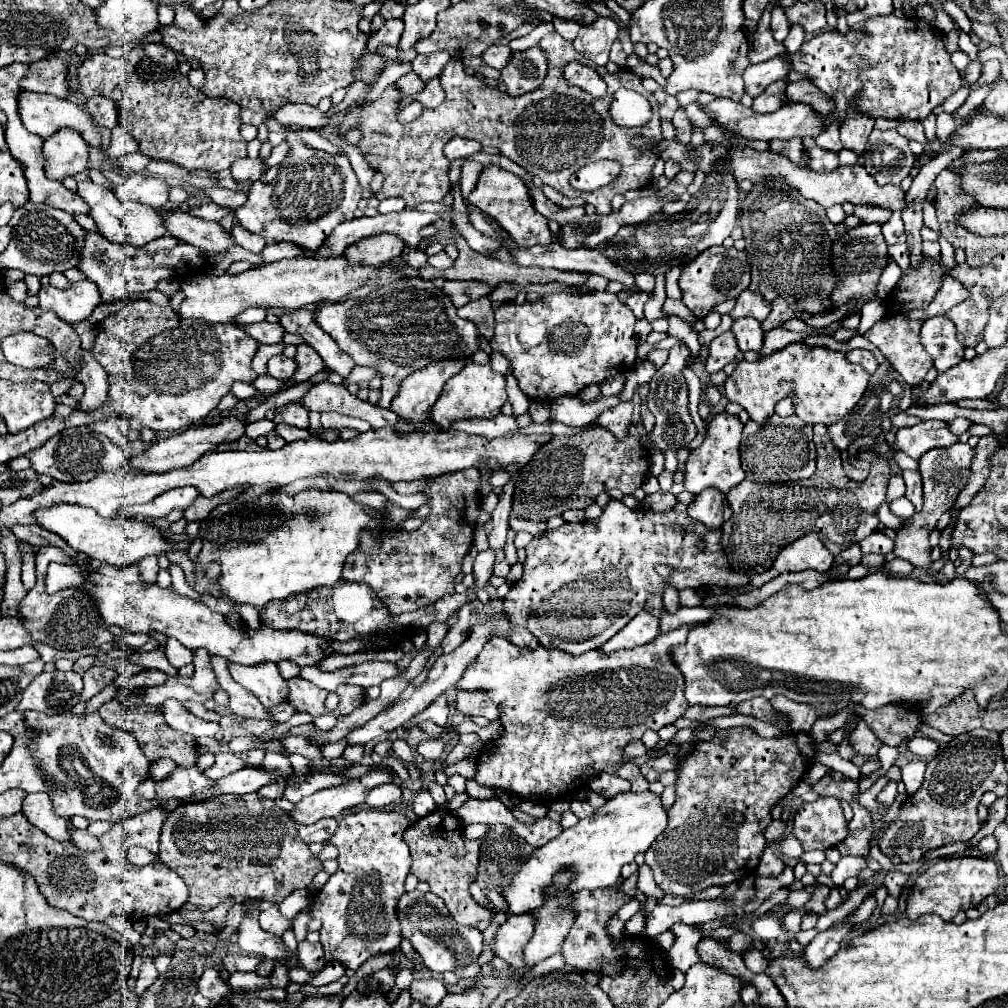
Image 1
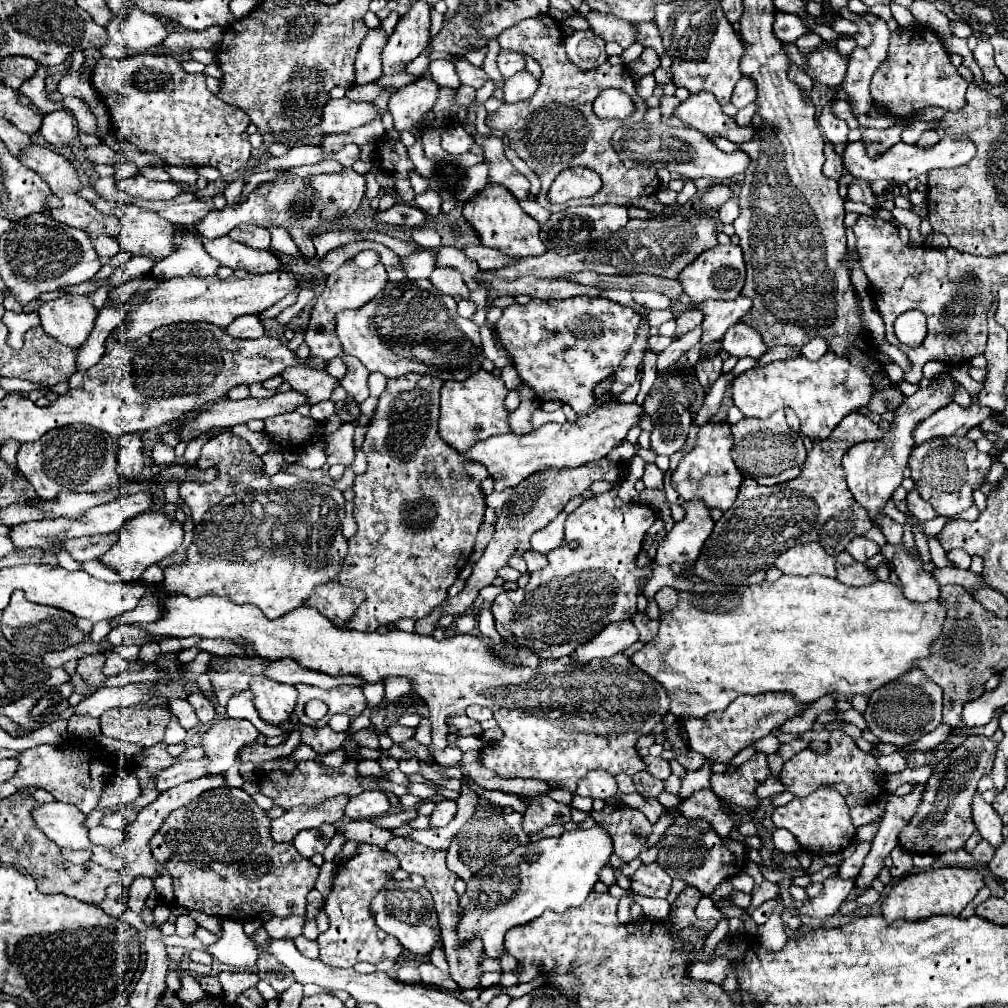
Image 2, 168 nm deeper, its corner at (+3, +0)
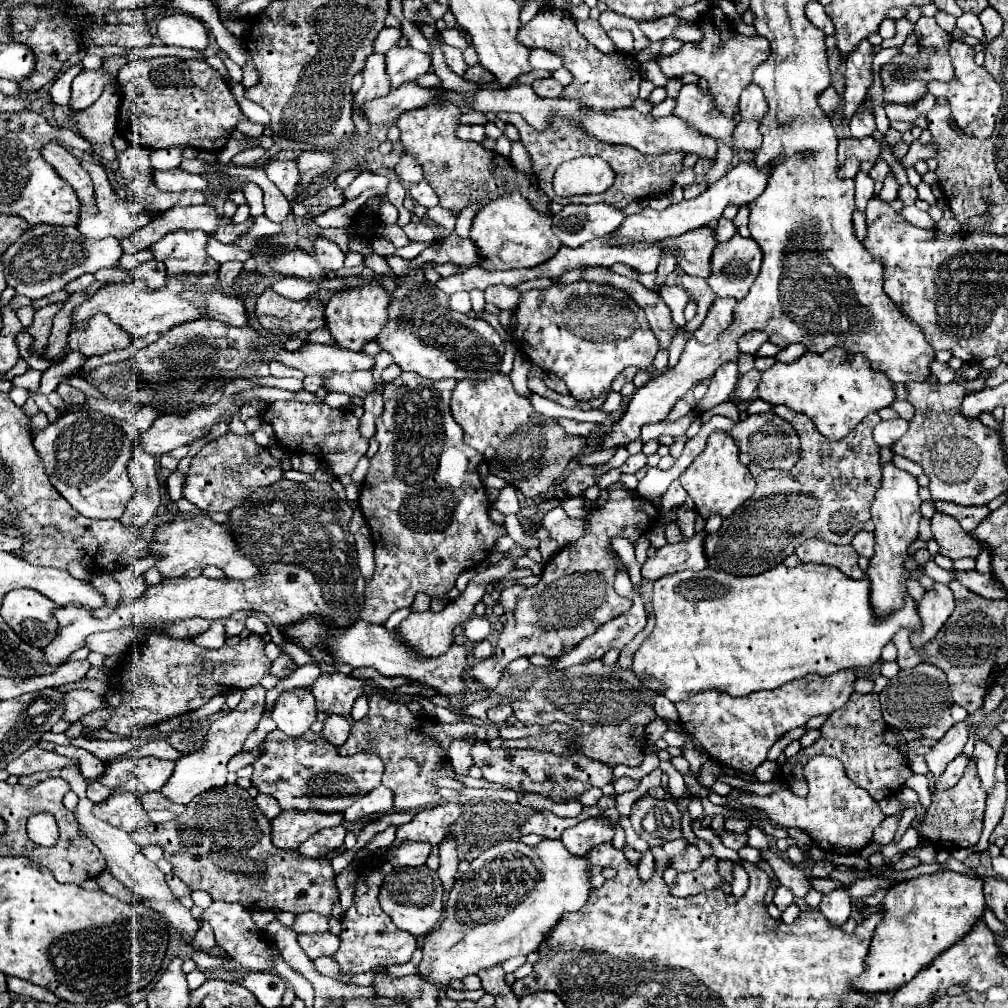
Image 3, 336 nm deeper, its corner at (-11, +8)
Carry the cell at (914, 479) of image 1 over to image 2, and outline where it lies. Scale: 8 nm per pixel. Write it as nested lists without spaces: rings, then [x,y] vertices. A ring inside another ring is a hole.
[[[916,490],[908,492],[906,502],[908,502],[908,510],[910,510],[916,518],[920,518],[920,520],[934,520],[934,518],[938,518],[938,514],[934,512],[934,508],[932,508],[930,504],[926,504],[926,502],[918,496]]]

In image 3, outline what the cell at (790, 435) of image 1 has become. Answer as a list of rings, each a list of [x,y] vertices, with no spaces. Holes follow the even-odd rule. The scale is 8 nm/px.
[[[772,410],[750,414],[744,422],[736,422],[736,426],[730,430],[730,436],[740,446],[742,454],[750,456],[750,462],[762,466],[762,468],[780,468],[788,470],[796,466],[796,460],[800,460],[800,440],[796,436],[796,430],[792,424]]]

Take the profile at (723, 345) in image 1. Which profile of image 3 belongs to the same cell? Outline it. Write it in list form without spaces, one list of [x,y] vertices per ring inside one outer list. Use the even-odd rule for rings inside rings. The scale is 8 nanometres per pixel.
[[[722,364],[718,368],[718,372],[712,376],[708,392],[706,392],[706,396],[702,398],[702,402],[696,408],[706,412],[706,410],[718,406],[720,402],[728,400],[730,392],[736,386],[736,376],[738,376],[738,364]]]

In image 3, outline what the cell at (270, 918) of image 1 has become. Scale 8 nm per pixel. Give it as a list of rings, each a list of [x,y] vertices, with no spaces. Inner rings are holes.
[[[302,912],[296,914],[296,920],[292,924],[292,930],[296,934],[316,934],[328,930],[328,916],[322,916],[318,912]]]

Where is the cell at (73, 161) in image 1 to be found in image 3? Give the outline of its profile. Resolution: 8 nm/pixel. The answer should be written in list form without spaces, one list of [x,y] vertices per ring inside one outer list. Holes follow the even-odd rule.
[[[104,68],[100,70],[86,70],[78,74],[72,82],[72,96],[70,96],[70,110],[72,112],[82,112],[82,108],[88,108],[100,98],[100,92],[108,80],[108,74]]]

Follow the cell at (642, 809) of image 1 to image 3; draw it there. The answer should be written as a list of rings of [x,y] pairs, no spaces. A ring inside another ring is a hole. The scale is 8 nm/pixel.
[[[508,840],[482,852],[480,858],[472,860],[470,870],[450,892],[440,926],[424,938],[424,958],[418,972],[426,976],[430,974],[434,982],[448,984],[452,978],[460,980],[466,974],[476,974],[482,968],[502,964],[512,956],[526,956],[538,950],[564,912],[576,912],[588,902],[588,892],[592,890],[590,868],[588,852],[584,856],[576,856],[566,850],[562,840],[542,840],[536,846]]]

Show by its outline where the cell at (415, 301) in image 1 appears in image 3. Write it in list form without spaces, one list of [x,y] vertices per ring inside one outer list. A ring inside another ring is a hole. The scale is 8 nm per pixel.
[[[420,266],[408,274],[398,276],[392,302],[388,306],[388,324],[384,324],[376,342],[382,350],[392,354],[394,364],[402,370],[418,372],[430,380],[486,380],[500,370],[504,356],[504,342],[498,332],[478,318],[470,318],[448,306],[450,296],[442,294],[426,280]]]

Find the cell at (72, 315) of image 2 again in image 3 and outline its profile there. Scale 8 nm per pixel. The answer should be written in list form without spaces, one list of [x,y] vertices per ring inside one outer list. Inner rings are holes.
[[[104,313],[93,315],[84,326],[72,324],[72,332],[68,336],[68,346],[86,356],[98,356],[116,348],[124,348],[128,342],[128,334]]]

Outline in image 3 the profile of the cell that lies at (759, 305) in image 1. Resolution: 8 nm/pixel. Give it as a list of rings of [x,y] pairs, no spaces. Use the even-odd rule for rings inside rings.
[[[716,298],[714,304],[710,306],[710,310],[708,310],[708,316],[704,318],[702,326],[694,332],[694,336],[702,344],[718,340],[720,332],[724,332],[724,328],[728,328],[728,324],[732,324],[734,306],[736,306],[736,300],[720,300],[720,298]]]

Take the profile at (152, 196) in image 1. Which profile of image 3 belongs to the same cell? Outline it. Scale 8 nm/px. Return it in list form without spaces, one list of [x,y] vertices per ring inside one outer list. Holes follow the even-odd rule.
[[[180,168],[167,171],[155,170],[152,178],[154,178],[156,186],[158,186],[162,192],[206,190],[206,188],[208,188],[208,180],[206,180],[204,176],[190,174],[190,172],[184,172],[184,170],[180,170]]]

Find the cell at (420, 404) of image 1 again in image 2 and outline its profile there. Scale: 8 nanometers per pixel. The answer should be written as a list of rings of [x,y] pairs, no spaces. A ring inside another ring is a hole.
[[[406,374],[400,378],[392,378],[386,384],[386,390],[380,394],[378,398],[378,406],[374,412],[374,418],[368,424],[368,432],[366,432],[366,440],[362,446],[362,452],[366,454],[368,460],[368,470],[362,476],[354,478],[354,520],[358,524],[358,532],[348,540],[348,554],[342,562],[342,572],[340,572],[340,584],[346,588],[358,588],[364,592],[364,602],[358,606],[358,610],[354,612],[354,616],[344,624],[348,630],[358,630],[358,632],[374,632],[378,626],[388,626],[400,618],[424,618],[428,616],[436,606],[440,606],[446,600],[446,592],[448,588],[454,584],[458,572],[468,564],[468,558],[472,554],[474,548],[474,540],[476,540],[476,532],[480,528],[480,524],[484,522],[484,510],[486,510],[486,502],[484,502],[484,494],[480,490],[480,482],[484,478],[488,478],[488,470],[482,468],[482,464],[474,464],[472,460],[466,460],[458,450],[454,450],[450,444],[446,444],[440,434],[438,434],[438,400],[440,400],[440,388],[442,388],[442,380],[434,378],[434,376],[422,376],[422,374]]]

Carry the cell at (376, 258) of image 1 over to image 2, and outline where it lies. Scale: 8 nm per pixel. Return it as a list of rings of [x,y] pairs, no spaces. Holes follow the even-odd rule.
[[[354,262],[342,264],[336,272],[332,272],[326,278],[326,288],[324,292],[318,296],[314,308],[312,308],[312,316],[310,316],[310,324],[304,332],[304,340],[310,346],[310,354],[312,356],[322,356],[324,360],[332,360],[336,356],[342,354],[342,346],[340,340],[336,336],[336,326],[334,326],[334,318],[338,316],[338,312],[344,310],[358,310],[362,308],[366,302],[370,302],[384,286],[388,284],[388,274],[384,270],[382,264],[376,264],[370,270],[362,270],[358,268]]]

